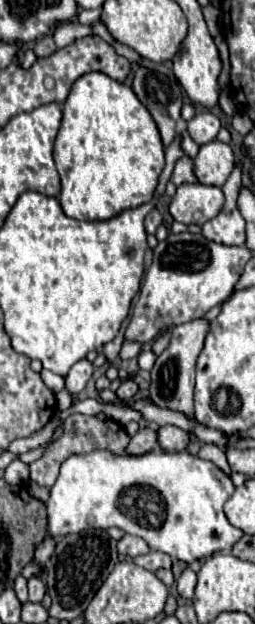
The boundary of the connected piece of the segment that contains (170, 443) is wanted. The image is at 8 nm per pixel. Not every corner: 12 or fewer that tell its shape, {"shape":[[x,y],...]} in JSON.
{"shape":[[174,425],[158,429],[164,451],[184,451],[188,433]]}

